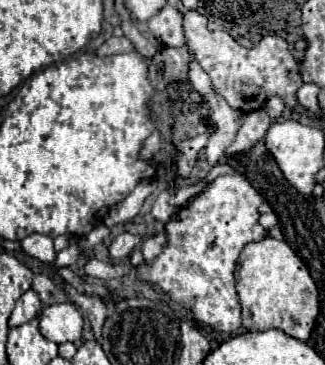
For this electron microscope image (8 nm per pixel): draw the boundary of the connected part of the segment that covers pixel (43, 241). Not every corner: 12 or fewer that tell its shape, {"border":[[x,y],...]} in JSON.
{"border":[[31,234],[21,242],[29,256],[51,264],[55,260],[53,240]]}

